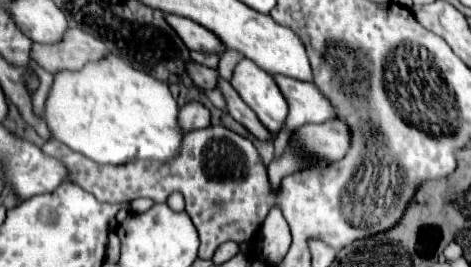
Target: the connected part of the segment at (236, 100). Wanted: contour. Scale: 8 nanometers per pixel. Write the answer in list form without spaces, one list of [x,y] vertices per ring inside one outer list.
[[[219,76],[219,80],[217,80],[217,88],[221,90],[221,94],[223,94],[223,98],[225,98],[227,112],[229,112],[237,122],[241,122],[251,134],[255,134],[255,136],[261,138],[261,140],[267,140],[267,138],[271,136],[269,130],[259,122],[259,118],[255,116],[255,112],[239,98],[239,94],[231,88],[231,84],[229,84],[227,80],[223,80],[221,76]]]

